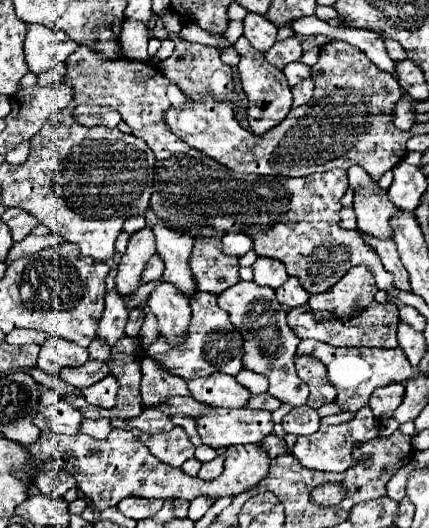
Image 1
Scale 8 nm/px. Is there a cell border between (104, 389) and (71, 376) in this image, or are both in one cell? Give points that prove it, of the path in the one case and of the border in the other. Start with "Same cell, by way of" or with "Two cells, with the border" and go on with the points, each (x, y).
Two cells, with the border (78, 391), (80, 389), (85, 389), (89, 386), (92, 386), (93, 384), (96, 384), (99, 380), (102, 380), (102, 377), (108, 376), (109, 373)

